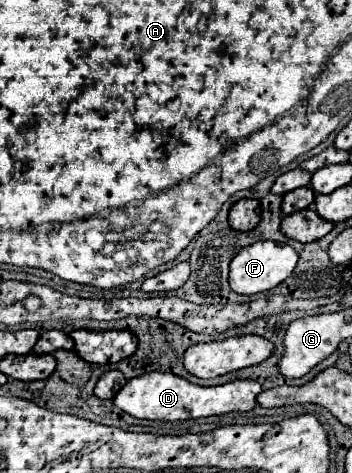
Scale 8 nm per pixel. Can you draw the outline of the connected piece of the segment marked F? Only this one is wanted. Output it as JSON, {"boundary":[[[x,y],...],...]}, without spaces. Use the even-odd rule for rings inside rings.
{"boundary":[[[258,241],[254,245],[244,247],[230,263],[230,287],[242,295],[256,295],[280,285],[294,271],[298,261],[298,253],[294,247],[272,241]]]}

